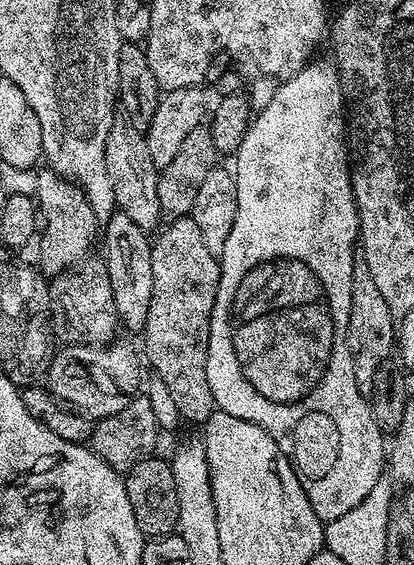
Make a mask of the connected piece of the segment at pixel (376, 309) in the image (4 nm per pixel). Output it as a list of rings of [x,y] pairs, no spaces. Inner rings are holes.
[[[358,259],[354,263],[352,275],[352,311],[348,315],[346,328],[348,351],[352,355],[356,383],[360,391],[366,395],[373,390],[376,371],[387,364],[386,361],[396,349],[396,318],[388,311],[388,303],[384,303],[384,295],[376,288],[376,282],[368,271],[365,261]]]

